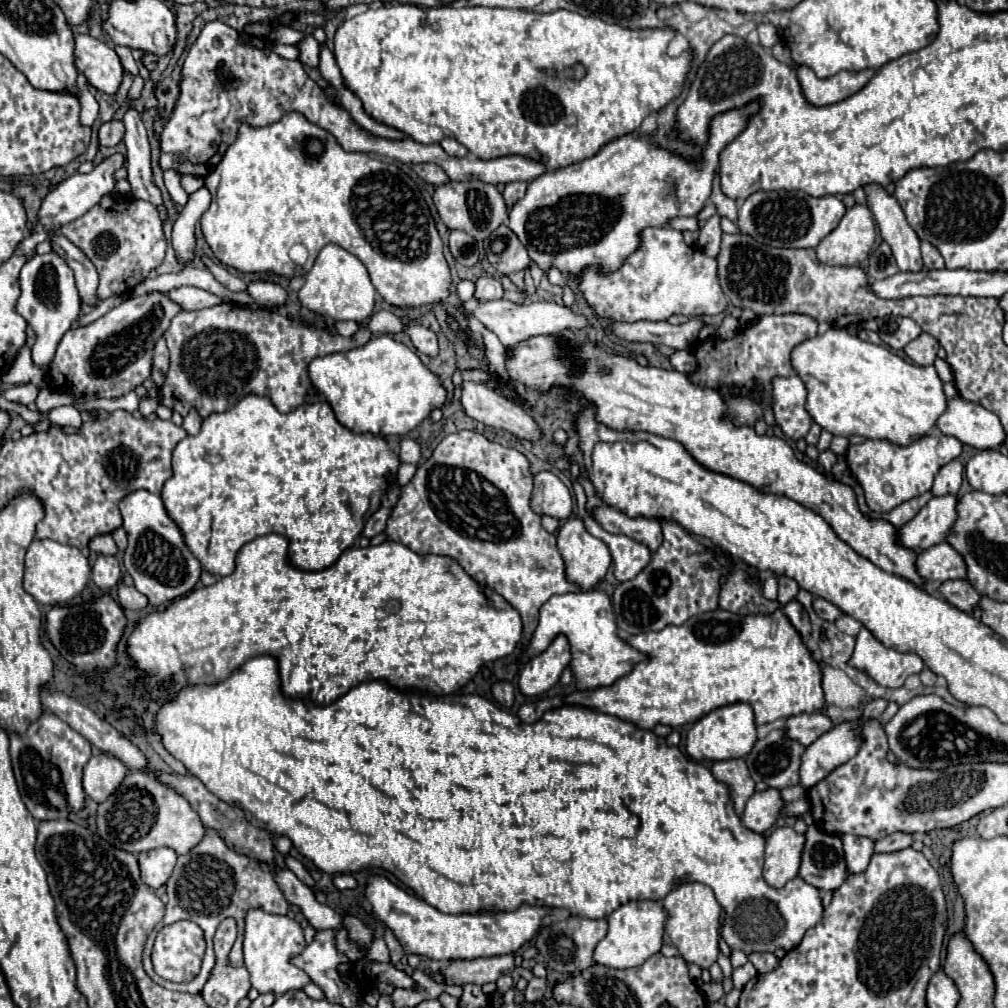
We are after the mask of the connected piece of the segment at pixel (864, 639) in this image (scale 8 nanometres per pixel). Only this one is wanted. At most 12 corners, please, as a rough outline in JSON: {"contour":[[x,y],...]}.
{"contour":[[866,627],[848,665],[882,687],[924,669],[916,653],[884,647]]}

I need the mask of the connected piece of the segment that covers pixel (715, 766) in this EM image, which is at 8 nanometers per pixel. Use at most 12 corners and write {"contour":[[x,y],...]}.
{"contour":[[744,759],[714,761],[712,775],[732,791],[736,813],[754,795]]}

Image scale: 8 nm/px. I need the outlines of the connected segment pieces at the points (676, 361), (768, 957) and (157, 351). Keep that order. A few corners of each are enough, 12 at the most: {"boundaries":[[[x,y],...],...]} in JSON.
{"boundaries":[[[682,351],[670,355],[672,367],[694,367],[692,355],[684,355]],[[751,953],[748,960],[759,974],[775,969],[779,959],[772,953]],[[164,339],[154,347],[152,381],[162,387],[168,373],[168,347]]]}

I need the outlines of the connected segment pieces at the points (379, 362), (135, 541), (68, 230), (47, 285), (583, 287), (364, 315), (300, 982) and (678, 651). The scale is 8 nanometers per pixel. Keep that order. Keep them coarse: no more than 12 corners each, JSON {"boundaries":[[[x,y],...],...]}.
{"boundaries":[[[390,335],[310,363],[352,433],[406,435],[446,403]],[[162,499],[120,501],[124,567],[152,605],[200,579]],[[104,195],[60,231],[94,263],[100,300],[164,261],[148,201]],[[50,251],[20,271],[16,311],[48,369],[82,299],[72,269]],[[648,227],[610,275],[580,291],[602,319],[718,315],[716,259]],[[326,245],[298,291],[302,307],[362,323],[376,289],[346,249]],[[262,909],[246,915],[244,965],[258,993],[304,989],[292,965],[302,927]],[[782,609],[632,635],[646,659],[566,705],[640,729],[748,703],[824,709],[820,663]]]}

